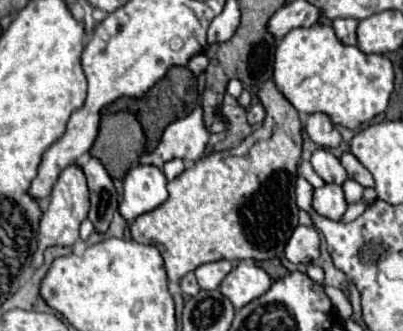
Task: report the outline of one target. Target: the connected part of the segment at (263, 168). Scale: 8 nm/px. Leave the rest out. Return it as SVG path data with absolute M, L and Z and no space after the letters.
M272 80L264 82L256 92L260 104L266 110L262 128L244 138L236 148L212 152L200 158L192 168L168 184L168 200L152 212L138 216L130 222L132 240L138 244L156 246L164 258L166 274L170 282L180 282L184 274L194 272L198 266L216 260L270 260L284 252L288 238L298 226L298 206L294 196L294 180L298 176L298 162L302 154L302 122L294 106L284 98Z

